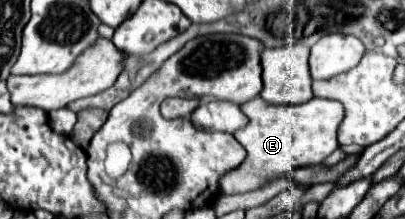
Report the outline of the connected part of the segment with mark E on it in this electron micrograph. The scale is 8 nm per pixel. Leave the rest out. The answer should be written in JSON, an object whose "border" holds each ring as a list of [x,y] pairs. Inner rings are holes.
{"border":[[[254,97],[242,105],[244,115],[250,119],[244,129],[234,133],[236,141],[248,151],[246,161],[220,181],[224,195],[246,193],[264,187],[268,181],[290,175],[298,167],[318,165],[332,151],[338,149],[336,131],[342,121],[342,103],[330,99],[310,99],[302,105],[270,105],[262,97]]]}

